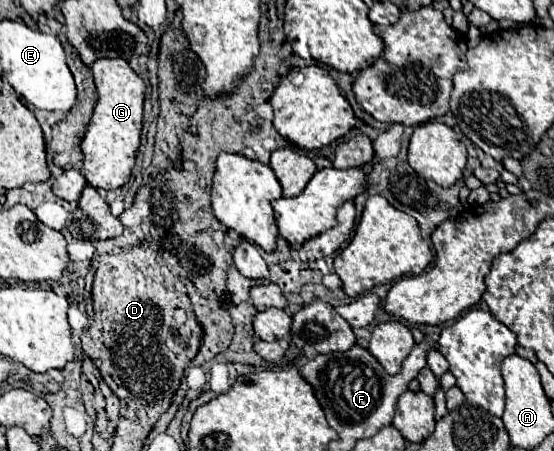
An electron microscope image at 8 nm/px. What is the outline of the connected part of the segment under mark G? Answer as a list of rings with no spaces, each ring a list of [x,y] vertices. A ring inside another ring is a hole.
[[[100,58],[92,64],[92,74],[98,90],[94,116],[82,140],[84,152],[84,178],[94,188],[114,190],[128,182],[134,168],[136,152],[140,146],[142,106],[144,106],[144,80],[122,58]]]

